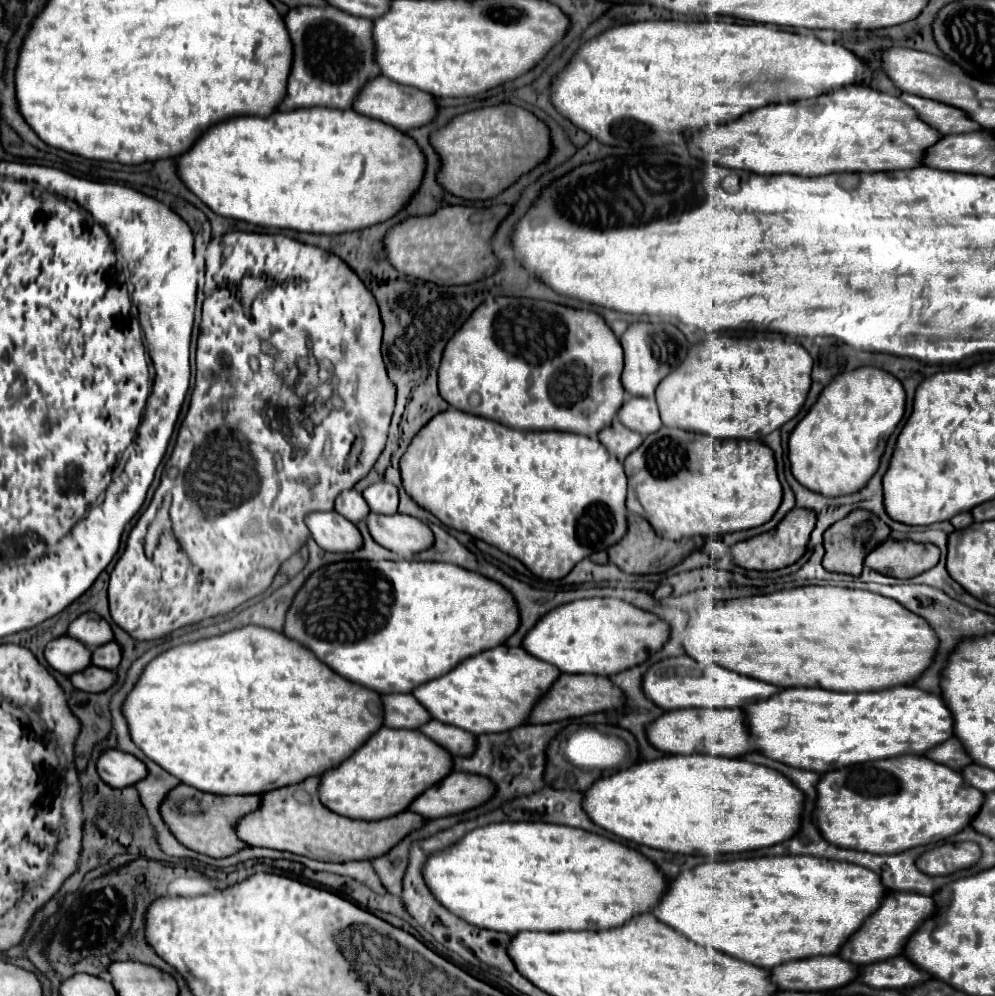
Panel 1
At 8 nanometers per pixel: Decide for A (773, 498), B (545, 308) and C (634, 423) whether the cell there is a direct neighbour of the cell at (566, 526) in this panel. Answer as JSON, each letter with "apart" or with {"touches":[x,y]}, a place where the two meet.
{"A":{"touches":[626,488]},"B":{"touches":[519,428]},"C":"apart"}

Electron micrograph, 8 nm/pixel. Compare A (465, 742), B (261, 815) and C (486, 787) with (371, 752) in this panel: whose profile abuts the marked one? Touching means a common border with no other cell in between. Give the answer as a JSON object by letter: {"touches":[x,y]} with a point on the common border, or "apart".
{"A":{"touches":[436,742]},"B":{"touches":[352,817]},"C":{"touches":[428,787]}}

